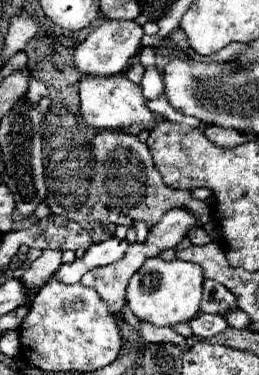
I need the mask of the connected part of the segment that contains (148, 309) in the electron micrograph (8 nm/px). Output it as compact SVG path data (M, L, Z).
M151 257L131 277L127 287L127 303L137 319L149 321L157 327L191 321L193 317L199 315L203 281L205 281L205 275L201 267L193 263L185 263L181 259L165 261L161 257Z

